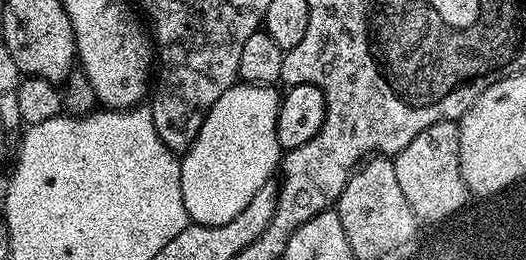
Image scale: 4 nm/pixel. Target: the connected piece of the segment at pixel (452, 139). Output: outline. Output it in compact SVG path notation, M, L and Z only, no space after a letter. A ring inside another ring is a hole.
M442 121L441 123L433 123L433 127L425 127L425 131L421 131L421 135L416 135L413 140L410 141L409 147L405 147L400 153L394 154L393 157L395 163L395 170L397 171L397 184L401 186L401 192L405 195L405 200L409 202L409 207L413 210L413 215L415 216L416 222L423 223L423 221L428 221L429 224L438 226L440 223L447 221L457 213L464 210L465 206L468 204L467 197L469 198L469 190L465 179L461 175L461 159L459 158L459 126L453 121Z

